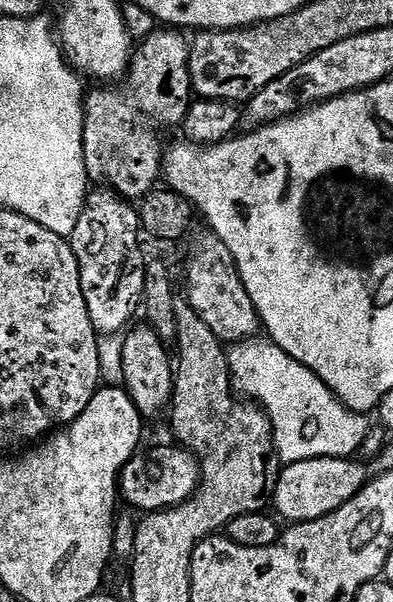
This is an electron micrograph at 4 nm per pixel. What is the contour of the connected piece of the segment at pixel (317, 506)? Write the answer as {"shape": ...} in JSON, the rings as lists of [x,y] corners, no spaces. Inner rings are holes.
{"shape":[[[313,457],[311,460],[283,464],[275,480],[275,493],[271,492],[269,496],[275,503],[274,511],[284,521],[287,519],[287,522],[316,520],[335,512],[342,504],[352,500],[363,489],[363,485],[370,481],[371,473],[359,461],[354,457]]]}

